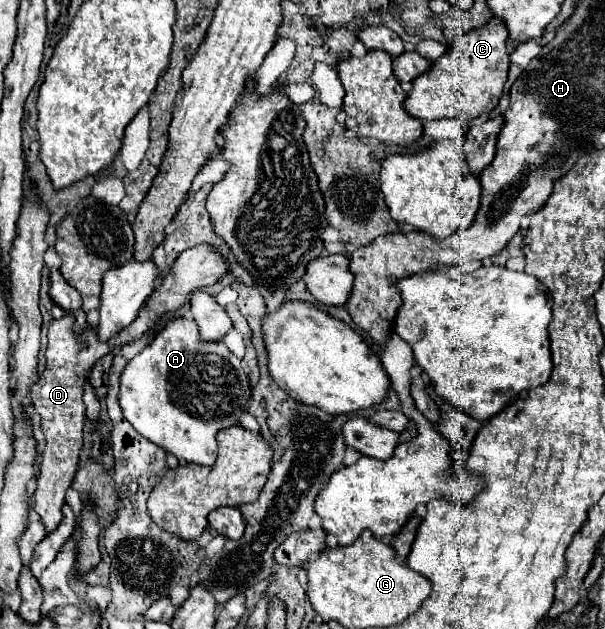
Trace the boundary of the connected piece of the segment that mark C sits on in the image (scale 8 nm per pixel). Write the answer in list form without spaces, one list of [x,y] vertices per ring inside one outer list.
[[[487,23],[456,37],[443,57],[433,61],[431,69],[413,83],[413,91],[405,99],[405,109],[417,119],[443,119],[459,117],[471,121],[483,113],[491,113],[509,73],[507,27],[503,23]]]

